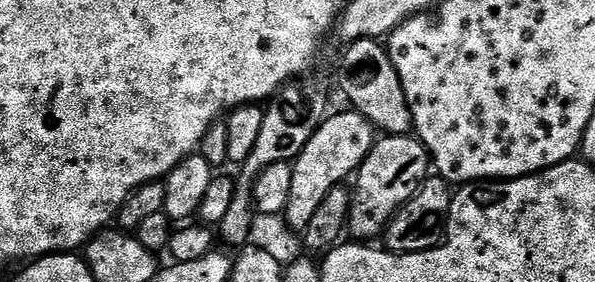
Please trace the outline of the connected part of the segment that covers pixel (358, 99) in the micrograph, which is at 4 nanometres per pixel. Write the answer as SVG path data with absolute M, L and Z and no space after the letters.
M363 38L347 43L343 49L340 86L348 97L347 105L385 135L409 133L413 129L412 113L408 107L406 92L402 88L402 80L398 80L398 68L394 68L388 55L387 45L374 38Z

